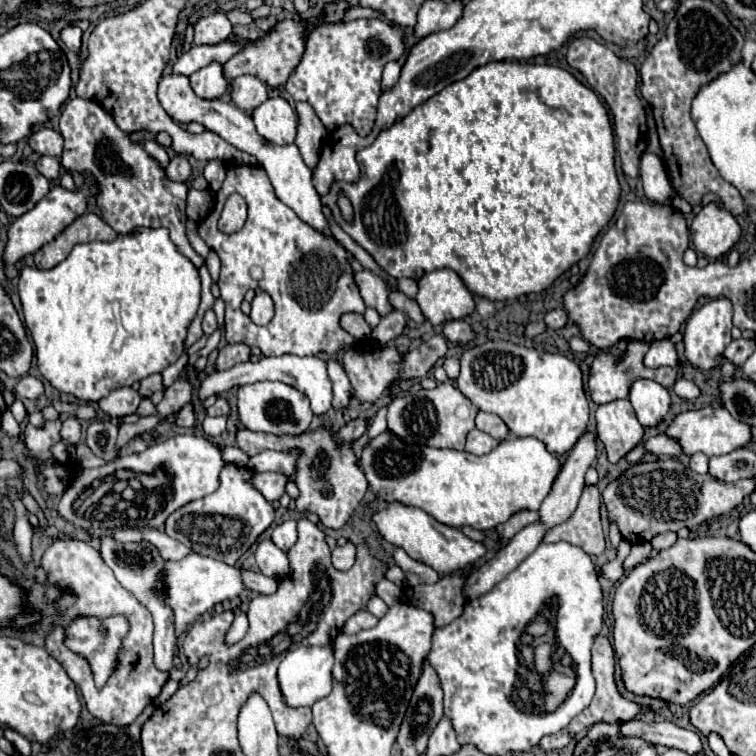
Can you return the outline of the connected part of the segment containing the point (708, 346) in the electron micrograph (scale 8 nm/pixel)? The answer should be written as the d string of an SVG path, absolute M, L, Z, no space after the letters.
M711 299L696 309L684 327L686 357L700 369L718 365L724 347L732 341L732 303L729 299Z

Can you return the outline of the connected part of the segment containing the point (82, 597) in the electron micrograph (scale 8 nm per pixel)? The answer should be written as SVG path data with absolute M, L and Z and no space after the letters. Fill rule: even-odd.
M72 539L72 541L54 541L42 555L42 569L48 575L46 581L46 601L56 603L64 593L76 595L76 605L66 609L66 613L60 615L60 621L54 625L54 629L46 635L46 651L64 667L68 677L78 685L86 709L98 717L104 723L110 725L130 725L142 711L148 707L162 691L164 683L168 681L168 673L160 671L154 665L154 647L152 647L152 635L154 635L154 619L152 613L130 593L126 591L118 579L114 577L112 569L104 563L98 549L88 545L86 541ZM110 615L122 615L128 619L130 629L126 637L120 643L118 649L118 663L114 667L114 673L104 683L104 687L96 687L94 673L90 669L90 663L86 657L76 655L66 647L66 629L76 617L98 617L106 619Z

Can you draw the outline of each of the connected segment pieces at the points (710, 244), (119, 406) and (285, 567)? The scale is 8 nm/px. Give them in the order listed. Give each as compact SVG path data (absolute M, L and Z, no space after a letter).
M706 205L692 221L690 227L692 243L696 251L704 253L708 259L718 259L726 255L740 239L740 225L726 211L716 205Z
M120 387L120 389L112 391L108 397L104 397L102 401L98 401L98 407L104 411L106 417L120 419L124 415L136 413L140 401L142 401L142 397L138 391L134 391L132 387Z
M270 539L258 543L256 563L258 563L260 573L264 573L266 577L272 577L276 581L284 579L284 575L288 575L288 571L290 571L288 555L284 551L280 551Z

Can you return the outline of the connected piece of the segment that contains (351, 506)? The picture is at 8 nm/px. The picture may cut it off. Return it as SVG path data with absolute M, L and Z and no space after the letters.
M240 429L236 435L236 441L238 441L238 447L248 457L254 457L254 455L262 453L264 449L288 451L288 449L300 447L304 451L304 455L296 463L296 485L300 489L296 507L298 507L298 511L316 513L320 517L322 525L326 525L326 527L344 527L344 523L350 519L352 511L360 505L360 501L368 489L368 481L356 463L352 447L336 447L336 443L332 443L332 433L328 429L308 431L304 435L298 435L296 439L292 439L290 435L274 437L274 435L252 433L248 429Z

